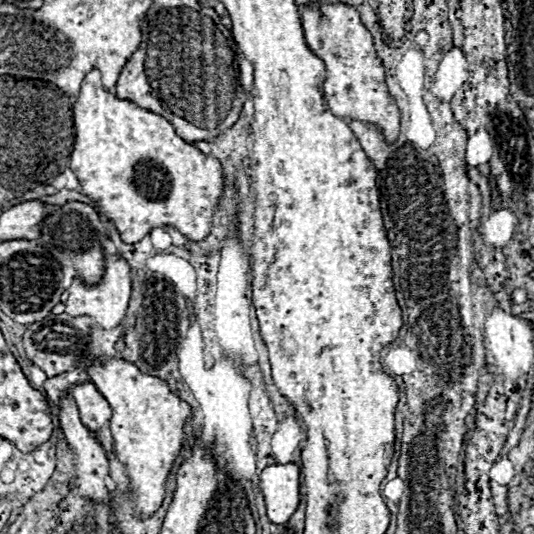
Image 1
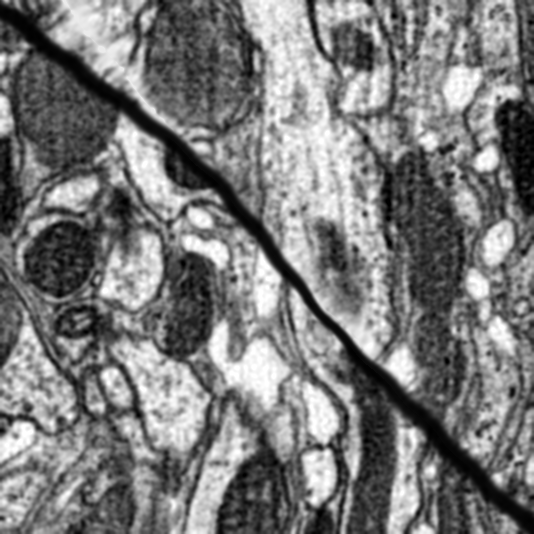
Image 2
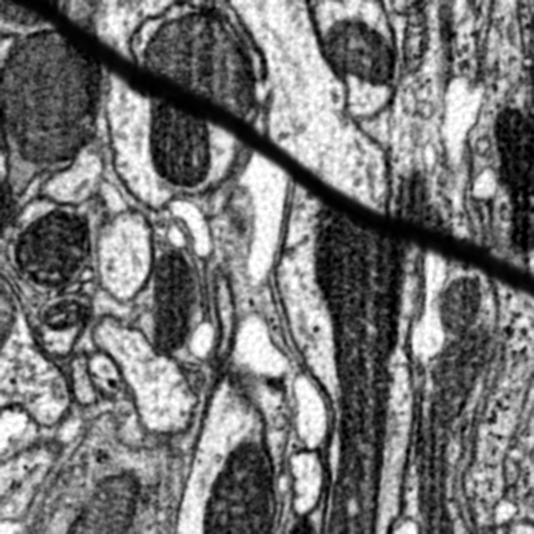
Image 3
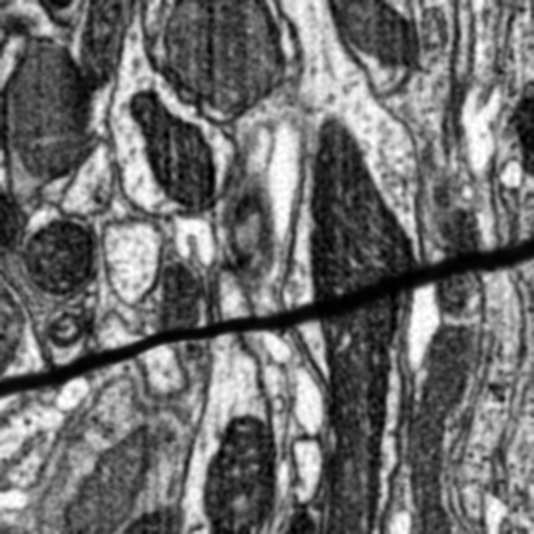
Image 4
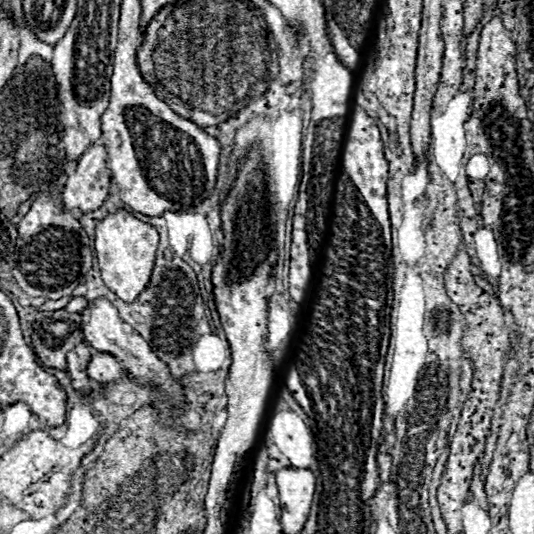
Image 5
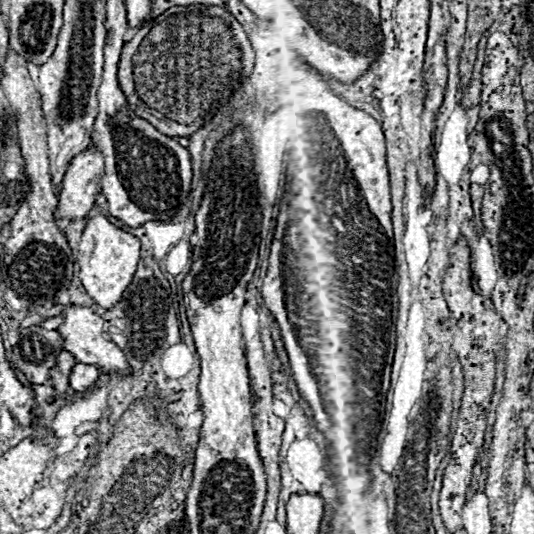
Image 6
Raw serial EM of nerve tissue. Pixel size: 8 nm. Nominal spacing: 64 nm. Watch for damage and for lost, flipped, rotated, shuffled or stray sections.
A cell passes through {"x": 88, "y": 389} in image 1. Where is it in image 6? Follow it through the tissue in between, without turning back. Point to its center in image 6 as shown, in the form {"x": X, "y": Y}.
{"x": 82, "y": 377}

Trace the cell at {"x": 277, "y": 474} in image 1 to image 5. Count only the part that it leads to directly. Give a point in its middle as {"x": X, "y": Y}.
{"x": 296, "y": 486}

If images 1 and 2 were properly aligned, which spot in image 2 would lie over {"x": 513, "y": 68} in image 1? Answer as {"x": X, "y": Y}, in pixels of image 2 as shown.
{"x": 531, "y": 69}

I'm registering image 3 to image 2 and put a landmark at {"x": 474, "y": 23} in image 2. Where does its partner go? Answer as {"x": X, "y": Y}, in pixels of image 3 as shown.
{"x": 480, "y": 30}

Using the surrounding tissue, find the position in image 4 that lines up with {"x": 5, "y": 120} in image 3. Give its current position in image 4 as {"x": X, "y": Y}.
{"x": 11, "y": 129}

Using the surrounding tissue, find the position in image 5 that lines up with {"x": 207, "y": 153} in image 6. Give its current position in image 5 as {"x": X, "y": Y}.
{"x": 226, "y": 141}

